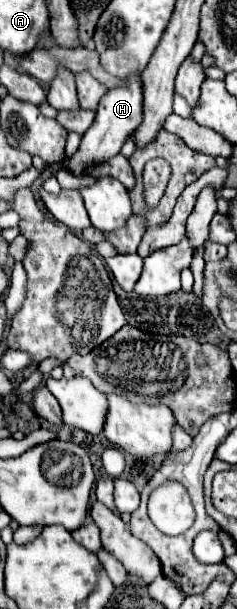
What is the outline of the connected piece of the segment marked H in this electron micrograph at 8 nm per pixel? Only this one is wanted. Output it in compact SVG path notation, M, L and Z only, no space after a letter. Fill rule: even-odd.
M133 73L121 79L121 85L109 89L99 101L93 125L85 131L79 151L69 159L69 171L75 175L83 175L85 165L89 165L89 161L105 161L113 157L113 153L119 153L125 143L125 137L133 133L141 121L143 121L143 81L141 73Z

